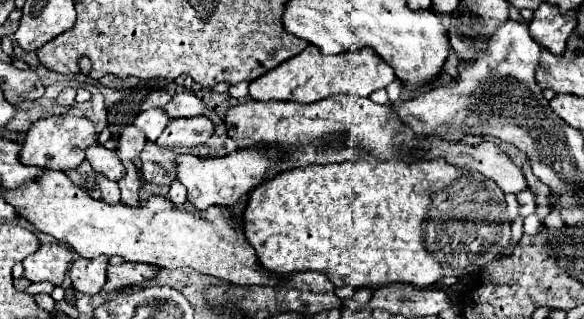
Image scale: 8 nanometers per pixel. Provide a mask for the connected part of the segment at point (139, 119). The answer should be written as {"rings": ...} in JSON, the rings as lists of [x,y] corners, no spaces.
{"rings":[[[150,107],[142,113],[136,115],[134,123],[136,127],[140,127],[146,133],[146,139],[158,139],[164,131],[164,127],[168,125],[168,115],[164,115],[164,107]]]}

